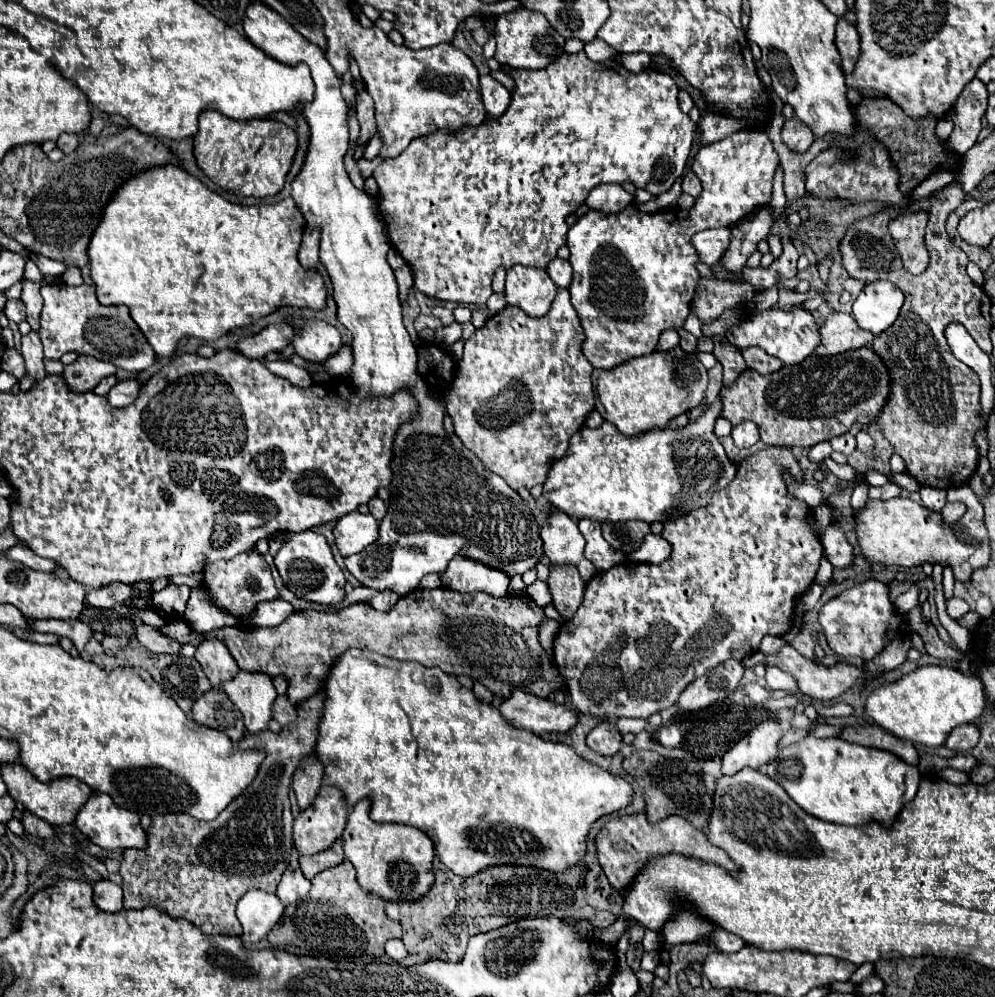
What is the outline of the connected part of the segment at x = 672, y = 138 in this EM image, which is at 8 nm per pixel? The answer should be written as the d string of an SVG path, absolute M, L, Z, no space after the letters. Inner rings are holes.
M579 51L575 55L561 55L557 61L547 65L545 69L537 71L527 71L527 69L509 69L511 77L515 79L515 91L511 97L509 109L497 117L497 119L485 119L477 127L463 127L455 133L449 133L445 129L437 129L425 137L417 137L411 141L411 145L401 153L399 157L385 159L373 173L373 177L379 183L379 195L377 195L377 205L379 213L387 225L389 241L391 245L401 253L401 257L411 265L413 269L413 279L415 279L415 289L429 297L437 297L443 301L455 301L455 303L473 303L473 305L483 305L491 295L491 281L493 273L497 267L511 269L513 265L529 265L529 267L547 267L547 263L557 255L557 249L565 245L567 241L567 223L565 217L573 213L579 205L585 203L589 191L601 183L623 183L631 181L637 189L647 189L653 197L669 191L677 177L683 173L687 155L691 151L693 143L693 133L695 133L695 123L689 119L679 109L677 103L677 85L675 81L659 71L645 71L641 75L627 73L621 63L609 63L609 65L597 65L593 63L585 51Z

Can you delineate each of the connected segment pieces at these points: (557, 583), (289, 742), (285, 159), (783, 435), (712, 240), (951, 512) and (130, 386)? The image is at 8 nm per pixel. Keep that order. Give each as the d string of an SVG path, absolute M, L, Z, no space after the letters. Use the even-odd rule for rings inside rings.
M549 565L549 571L551 575L547 585L553 595L553 605L561 613L563 621L567 621L577 613L587 583L581 579L575 565Z
M317 691L315 695L311 695L309 699L301 701L295 705L297 709L297 719L289 725L289 727L283 727L279 733L273 733L269 729L261 731L261 733L245 733L241 737L241 749L265 749L267 757L259 769L259 775L257 779L253 781L253 785L241 795L237 797L225 811L221 811L221 815L213 821L199 821L195 817L189 817L185 813L173 813L173 815L155 815L153 821L151 821L151 827L147 829L147 837L149 837L149 849L127 849L125 851L125 859L121 863L121 877L123 877L123 895L125 895L125 909L143 909L143 907L161 907L165 909L171 917L183 917L187 921L191 921L193 925L197 925L205 935L235 935L239 937L241 935L241 927L239 927L239 921L235 917L235 907L237 907L237 901L241 899L243 893L251 891L251 889L263 889L263 891L269 891L273 893L283 871L287 869L289 865L289 855L291 855L291 829L293 829L293 815L291 815L291 803L289 803L289 785L291 785L291 779L293 779L293 773L299 765L299 759L313 753L315 751L315 745L317 745L317 733L319 733L319 723L321 723L321 717L323 717L323 701L325 701L325 693L323 691Z
M205 111L199 117L199 133L195 135L195 159L205 175L225 191L241 193L243 197L271 197L277 195L293 165L297 151L297 135L281 121L233 121L219 111ZM275 129L275 133L273 133Z
M859 347L851 349L847 353L839 355L811 355L801 365L783 365L779 371L769 375L759 375L753 369L745 369L735 383L721 387L721 411L719 417L727 419L733 427L741 421L753 421L757 423L761 431L761 441L765 445L797 445L797 447L813 447L821 441L831 441L837 435L843 435L849 431L853 423L861 423L867 427L873 423L885 403L891 395L891 377L887 365L877 357L877 353L871 347Z
M705 229L691 237L691 245L705 265L713 265L729 247L729 229Z
M959 501L957 503L947 503L941 511L945 523L957 523L963 517L963 513L965 513L965 505L959 503Z
M135 379L119 381L119 383L107 393L107 401L109 401L109 405L113 405L113 407L127 407L127 405L131 405L131 403L137 399L139 389L141 389L141 385L139 385Z

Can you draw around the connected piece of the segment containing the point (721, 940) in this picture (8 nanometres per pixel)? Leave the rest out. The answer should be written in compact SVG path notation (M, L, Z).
M725 929L717 931L717 933L715 933L711 939L707 939L707 941L701 941L701 943L717 945L721 951L739 951L739 949L743 949L743 947L747 945L745 941L741 941L741 937L735 937L735 935L727 933Z

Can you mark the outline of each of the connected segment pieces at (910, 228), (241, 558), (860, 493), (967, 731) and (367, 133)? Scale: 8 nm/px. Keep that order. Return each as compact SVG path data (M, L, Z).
M911 213L891 221L889 231L893 241L899 245L899 255L905 269L913 275L919 275L929 265L929 251L925 247L925 225L927 213Z
M245 551L229 561L215 561L203 567L203 587L209 591L211 603L235 617L253 615L257 603L279 599L279 591L271 577L271 569L263 555L257 551Z
M863 481L859 487L855 487L855 491L853 491L853 495L851 495L851 511L853 513L857 513L857 511L861 511L863 507L865 507L865 503L867 503L867 493L869 493L869 485Z
M969 723L969 725L961 725L957 729L953 729L953 733L947 737L945 745L951 751L969 751L971 747L975 747L979 741L979 729Z
M359 87L357 89L357 97L355 97L355 109L357 109L357 119L361 125L361 137L357 141L357 145L365 145L377 131L375 125L375 107L373 107L373 99L371 95Z

